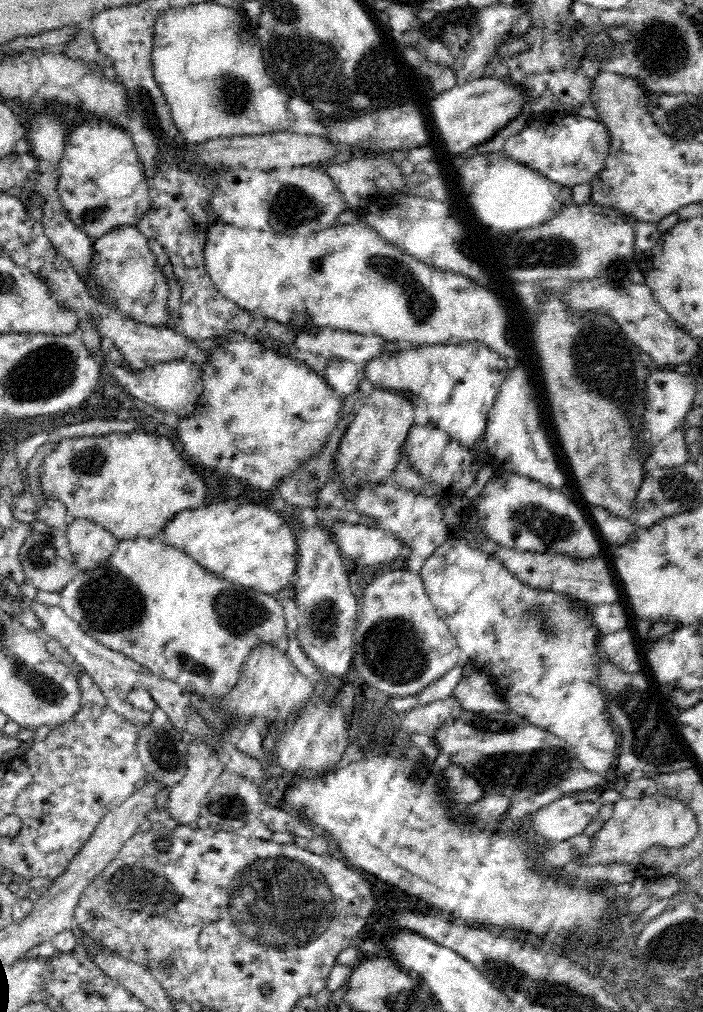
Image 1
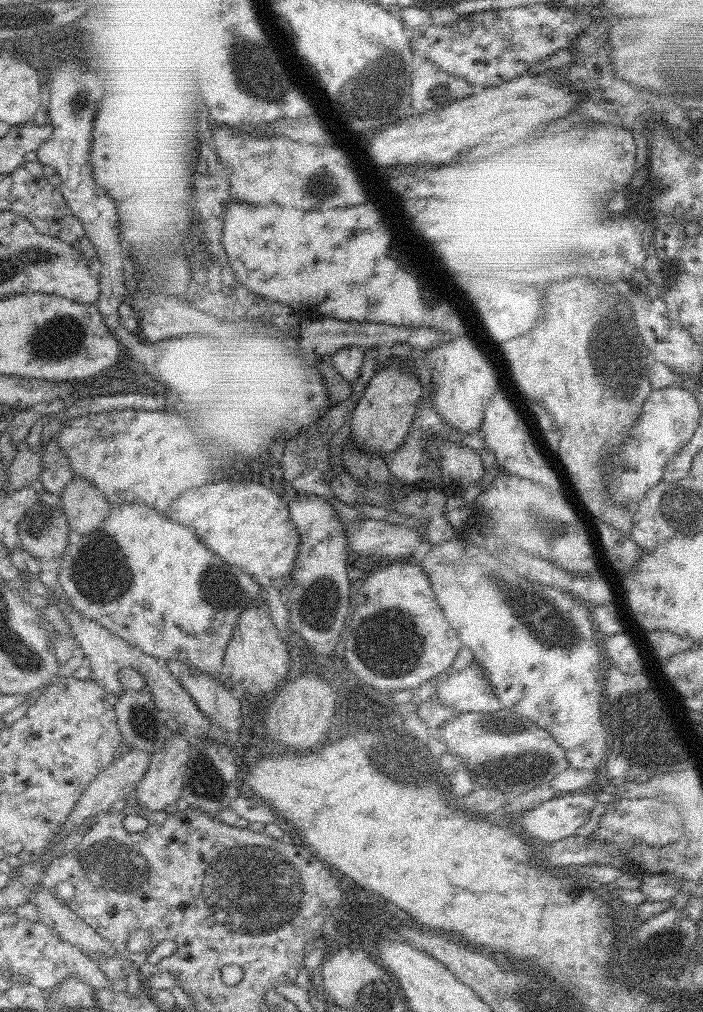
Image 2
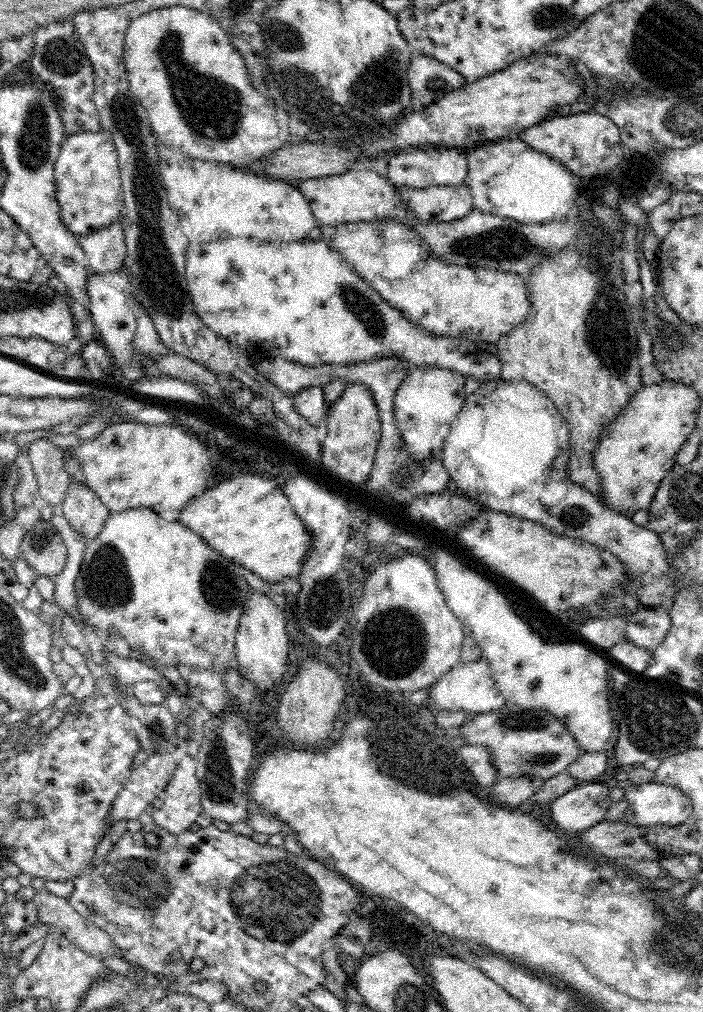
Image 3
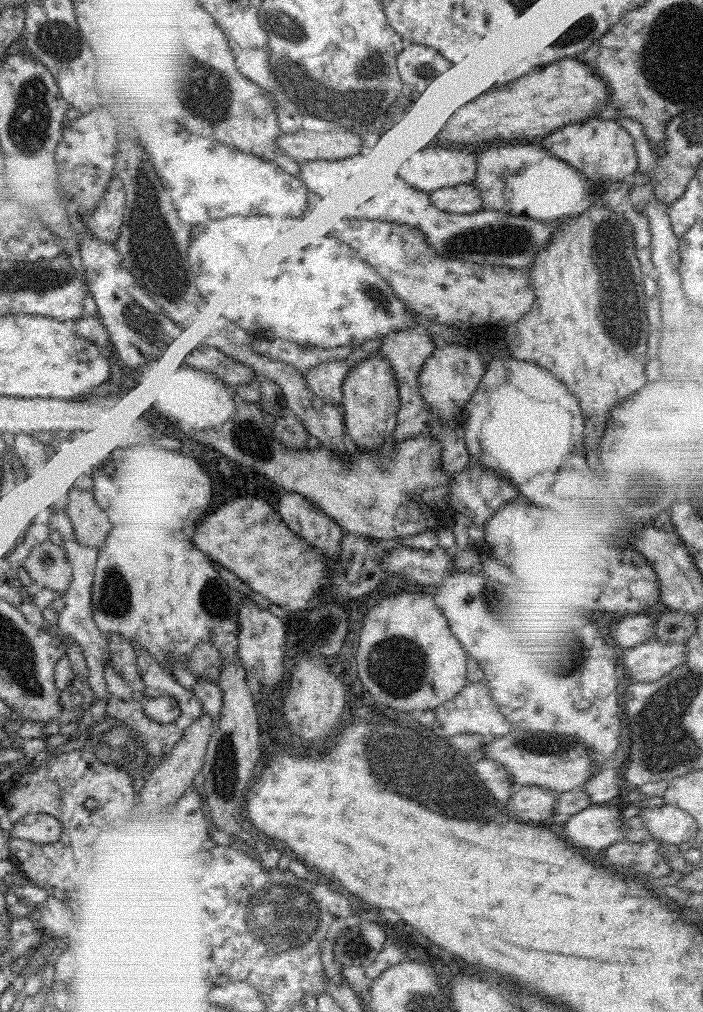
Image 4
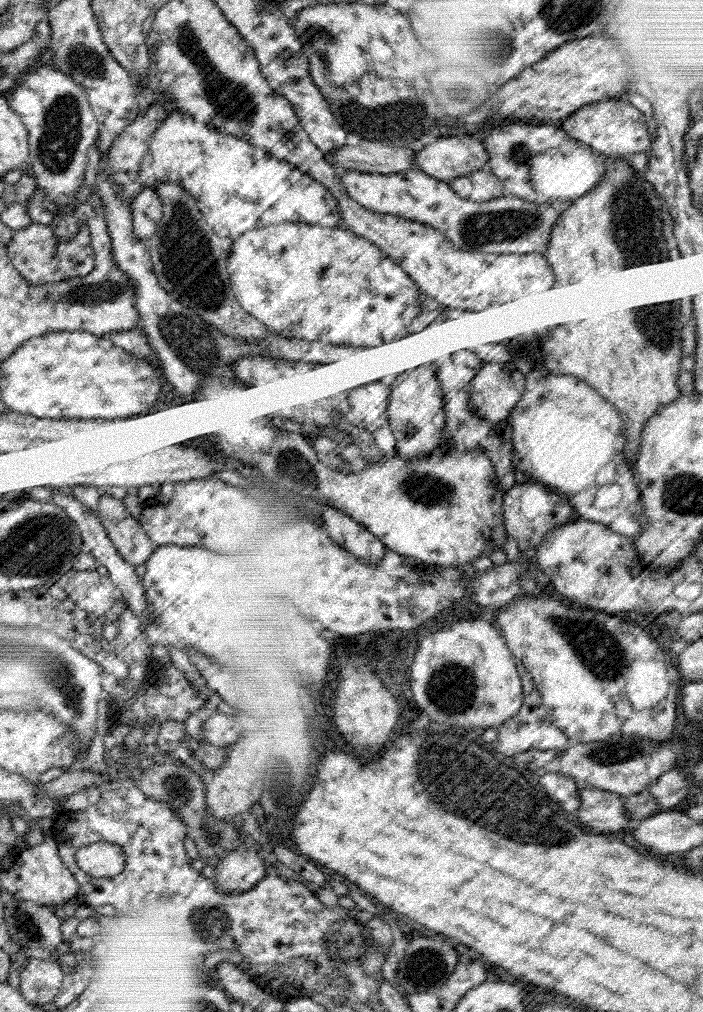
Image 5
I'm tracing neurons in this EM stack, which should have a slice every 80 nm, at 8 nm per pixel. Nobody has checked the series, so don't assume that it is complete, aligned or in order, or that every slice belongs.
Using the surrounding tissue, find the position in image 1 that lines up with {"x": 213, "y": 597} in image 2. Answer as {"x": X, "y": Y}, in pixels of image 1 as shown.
{"x": 222, "y": 613}

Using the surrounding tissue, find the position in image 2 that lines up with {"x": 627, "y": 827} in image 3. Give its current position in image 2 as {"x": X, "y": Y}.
{"x": 616, "y": 838}

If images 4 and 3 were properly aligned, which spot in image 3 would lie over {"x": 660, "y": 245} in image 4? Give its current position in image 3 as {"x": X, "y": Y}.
{"x": 647, "y": 243}

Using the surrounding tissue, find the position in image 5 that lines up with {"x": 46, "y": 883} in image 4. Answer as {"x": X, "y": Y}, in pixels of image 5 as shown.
{"x": 107, "y": 916}

